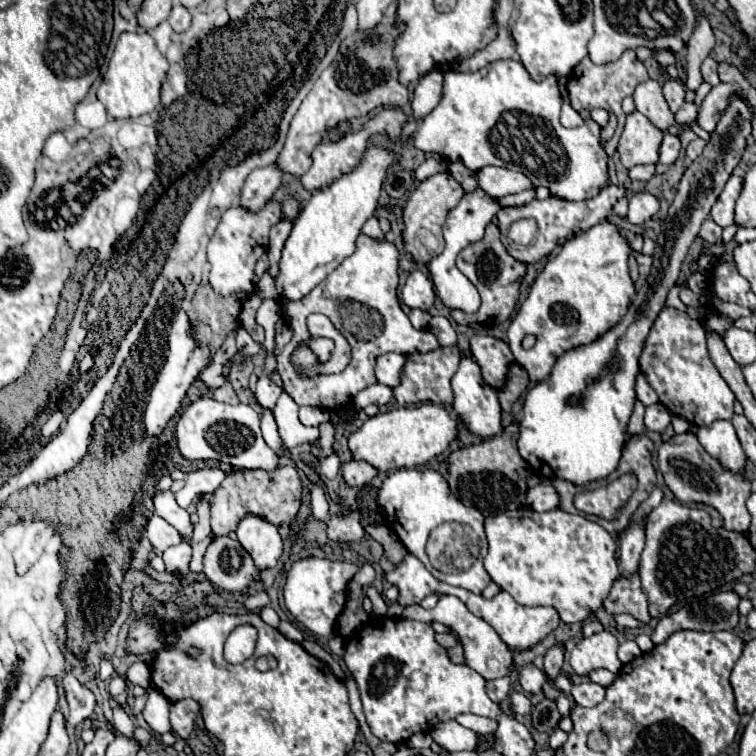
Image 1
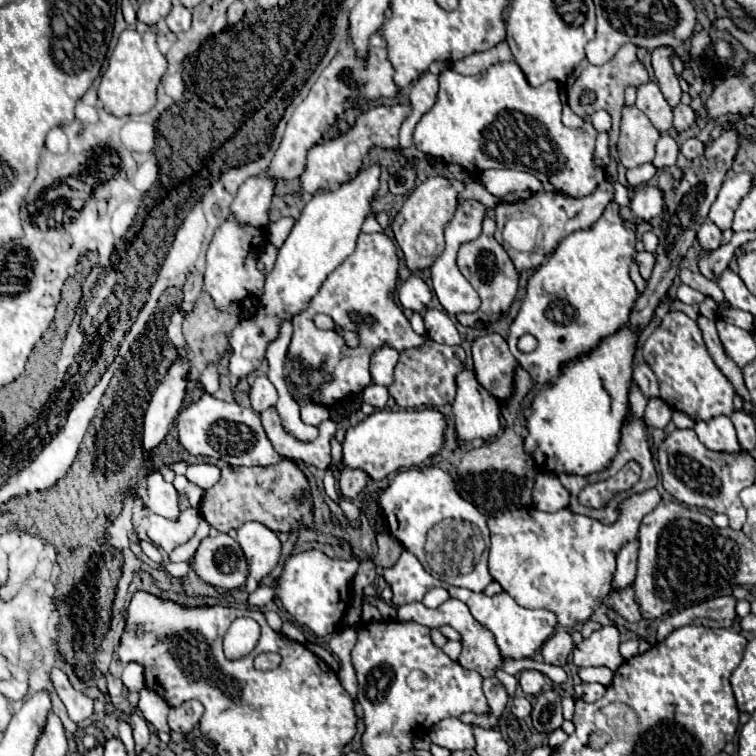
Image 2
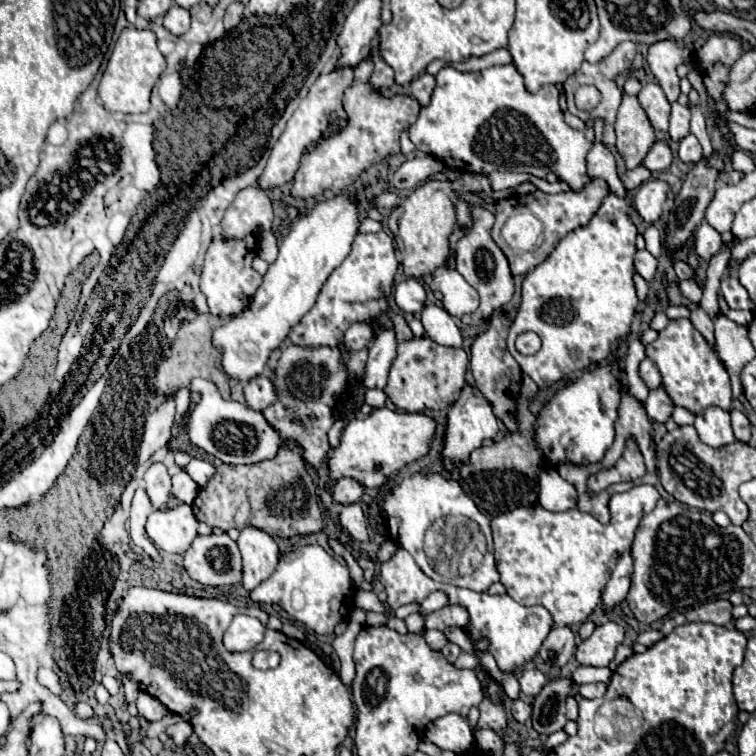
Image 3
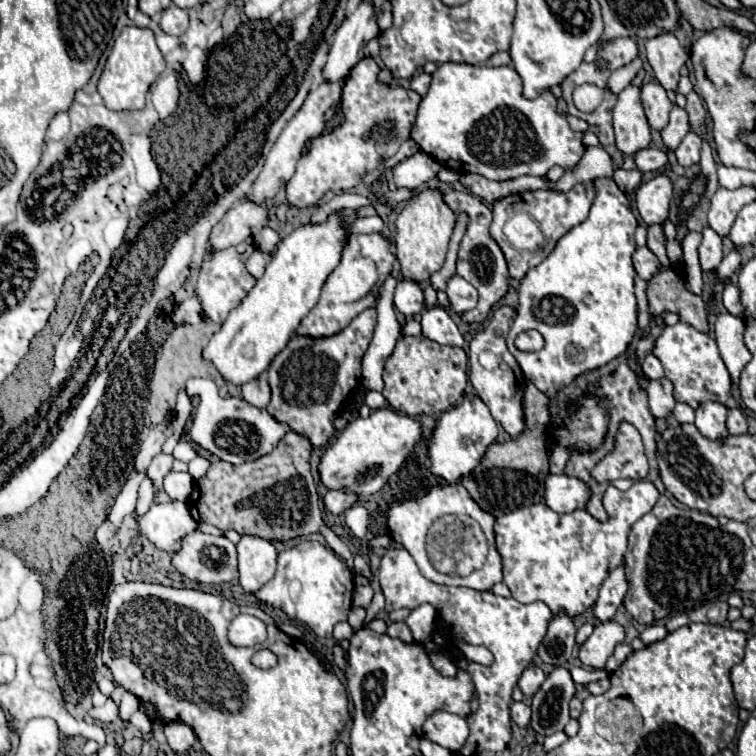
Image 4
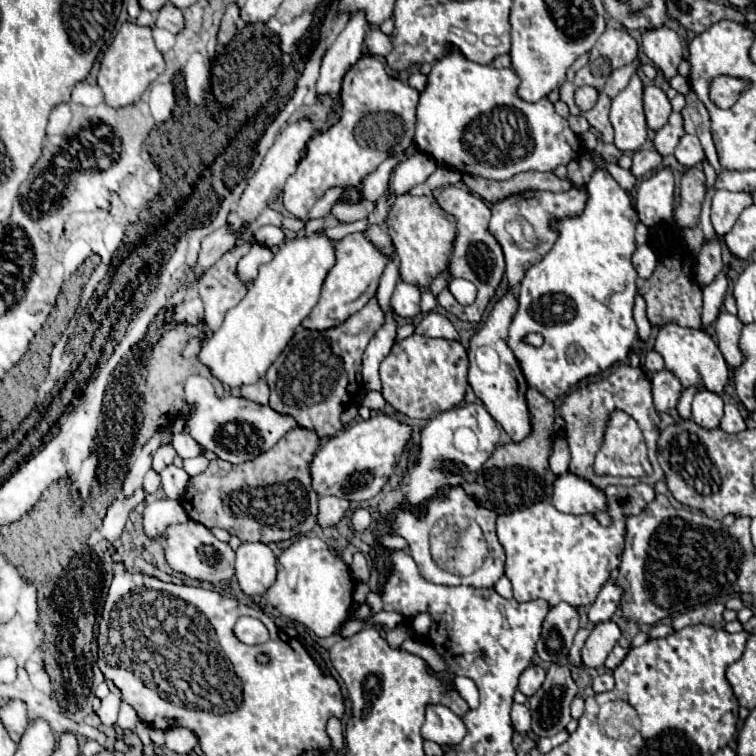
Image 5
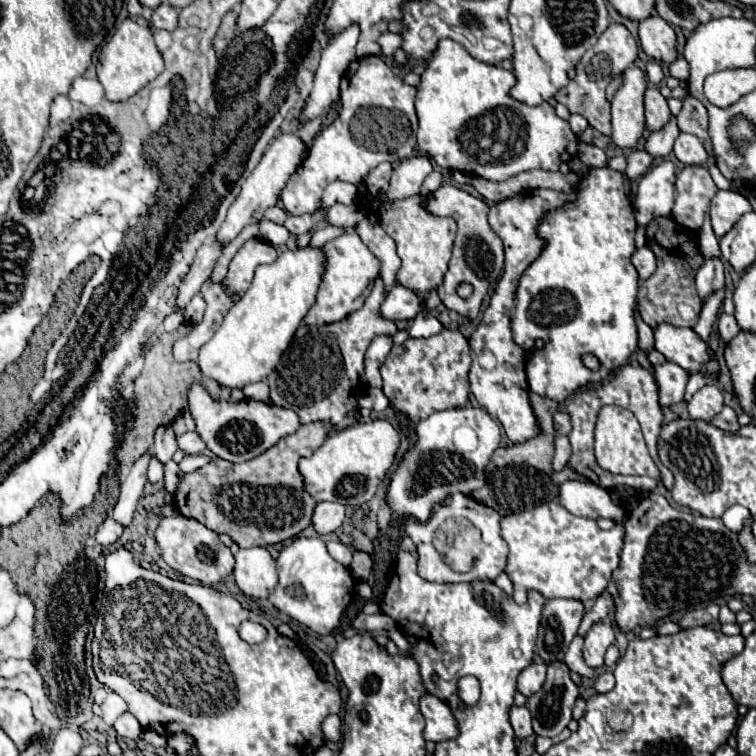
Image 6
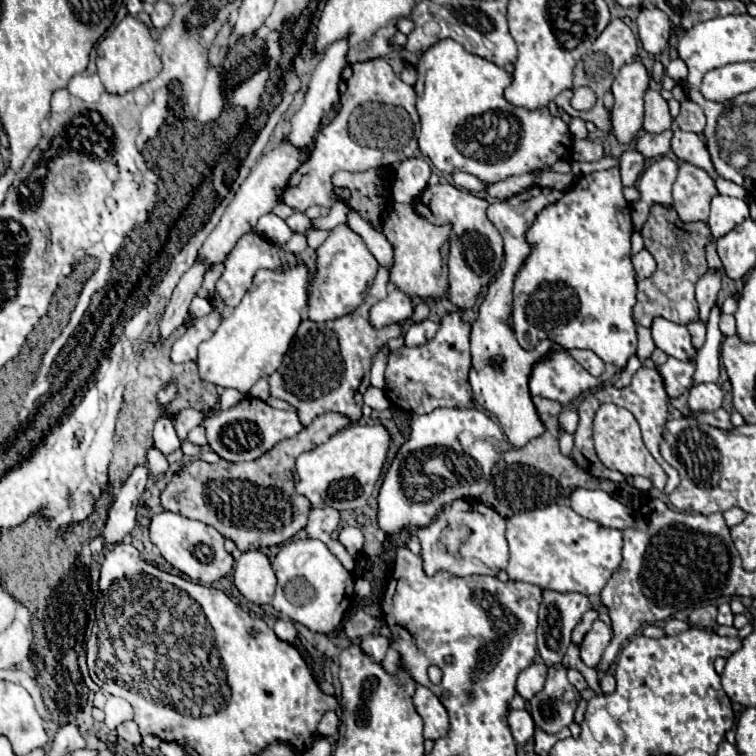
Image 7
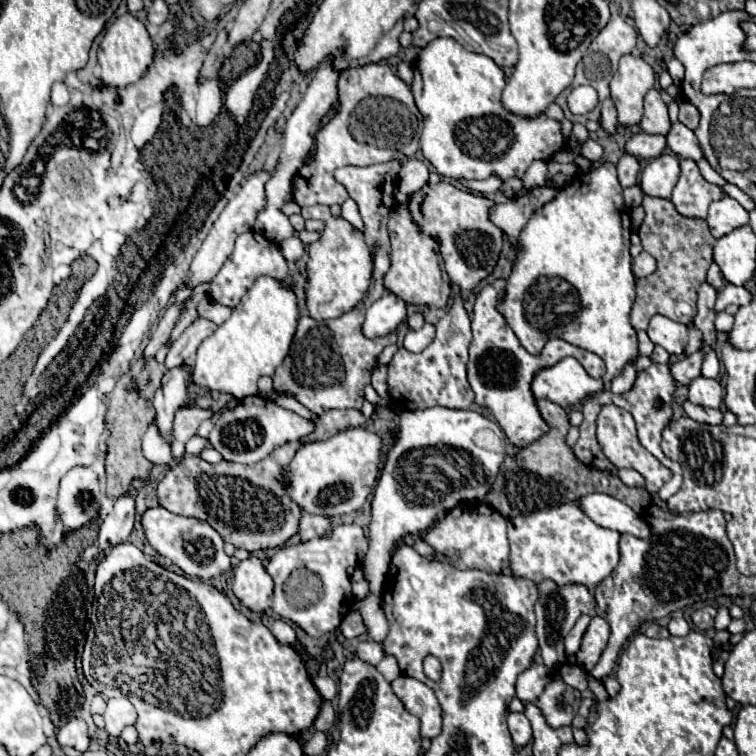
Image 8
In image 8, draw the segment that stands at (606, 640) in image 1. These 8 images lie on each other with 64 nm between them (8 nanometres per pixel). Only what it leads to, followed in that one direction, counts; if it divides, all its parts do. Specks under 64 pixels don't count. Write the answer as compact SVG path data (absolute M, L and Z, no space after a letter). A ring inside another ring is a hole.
M594 616L582 636L582 646L576 652L576 660L584 670L592 670L604 652L610 636L610 624L602 616Z

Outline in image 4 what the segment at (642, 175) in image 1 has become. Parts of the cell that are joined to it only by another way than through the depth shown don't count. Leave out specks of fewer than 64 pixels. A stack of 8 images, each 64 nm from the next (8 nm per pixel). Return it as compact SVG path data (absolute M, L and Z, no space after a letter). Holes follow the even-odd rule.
M616 168L614 170L614 182L618 184L618 188L626 194L630 194L640 182L642 182L642 174L636 172L636 170L622 170L622 168Z

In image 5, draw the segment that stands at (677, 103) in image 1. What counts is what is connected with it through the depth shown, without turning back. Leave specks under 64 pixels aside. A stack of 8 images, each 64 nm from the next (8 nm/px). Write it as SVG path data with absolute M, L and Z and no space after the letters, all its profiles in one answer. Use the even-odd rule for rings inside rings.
M652 26L650 30L642 32L642 48L644 54L652 60L652 64L660 68L664 76L661 88L667 92L670 88L669 80L678 74L676 68L682 62L682 44L678 34L668 26L660 26L660 28Z

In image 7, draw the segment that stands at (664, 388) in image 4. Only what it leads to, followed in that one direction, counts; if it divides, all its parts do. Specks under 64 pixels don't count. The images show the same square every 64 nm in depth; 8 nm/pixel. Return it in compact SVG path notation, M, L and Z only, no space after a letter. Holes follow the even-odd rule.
M668 358L668 362L660 366L660 372L664 376L664 384L666 384L666 392L670 398L680 396L684 390L688 390L692 386L694 370L696 370L694 360Z

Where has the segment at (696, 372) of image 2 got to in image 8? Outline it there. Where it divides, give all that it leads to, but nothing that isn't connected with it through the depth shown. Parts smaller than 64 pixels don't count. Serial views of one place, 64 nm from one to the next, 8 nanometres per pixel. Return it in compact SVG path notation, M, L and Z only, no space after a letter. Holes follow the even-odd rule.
M662 314L652 316L646 332L654 344L666 348L670 354L684 352L684 348L688 344L688 328L684 324L678 324L674 320L662 316Z

